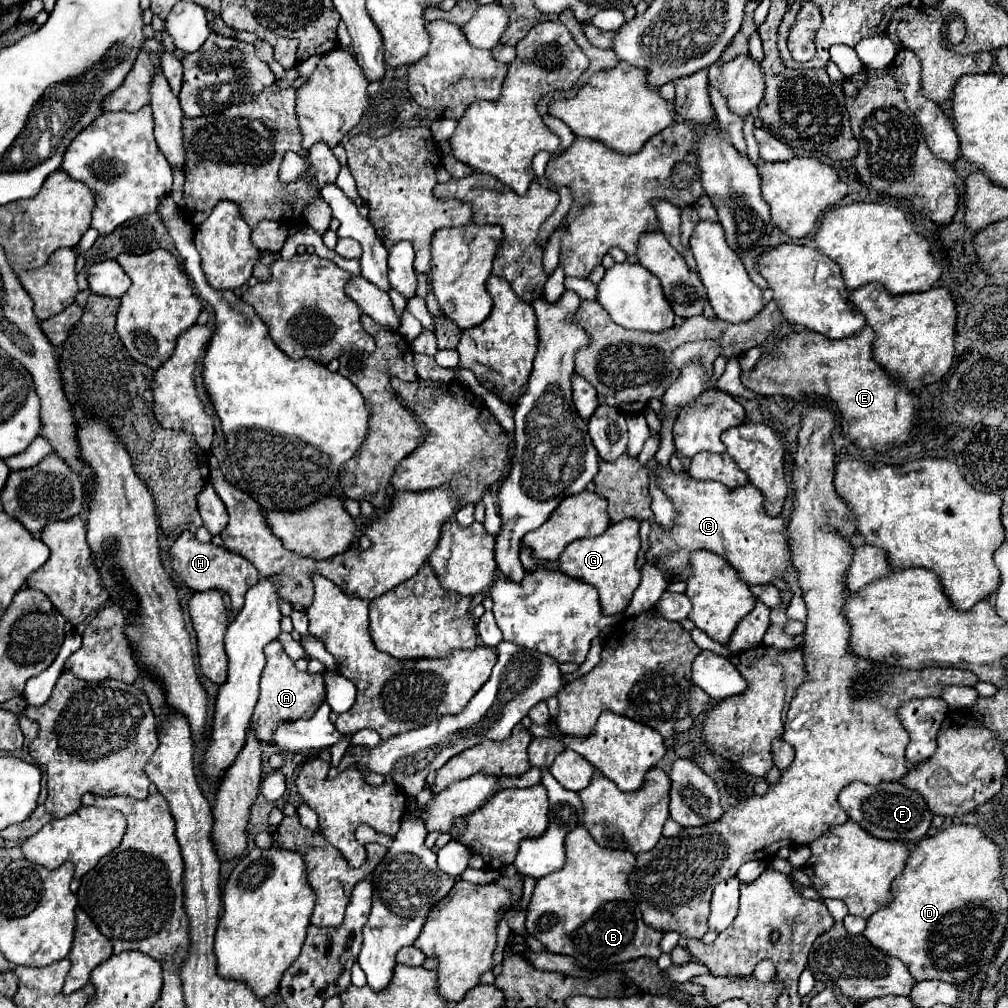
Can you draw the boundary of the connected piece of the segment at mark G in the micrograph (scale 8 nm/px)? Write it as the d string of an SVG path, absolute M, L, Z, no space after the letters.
M632 519L610 525L600 537L572 541L560 555L560 571L594 585L600 593L600 609L604 615L622 613L640 583L640 569L636 567L640 551L640 525Z

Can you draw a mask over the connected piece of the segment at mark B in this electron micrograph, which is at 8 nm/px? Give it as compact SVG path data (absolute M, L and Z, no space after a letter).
M576 827L564 839L566 863L560 871L550 873L536 881L530 903L526 907L526 931L536 937L548 951L574 957L586 969L606 969L608 965L638 959L638 957L660 957L662 931L648 927L636 907L634 895L628 889L628 875L634 867L634 855L628 851L612 851L596 845L584 827Z

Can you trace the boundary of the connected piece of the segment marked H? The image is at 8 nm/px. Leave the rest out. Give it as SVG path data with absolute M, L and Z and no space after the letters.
M184 531L170 549L172 569L174 573L192 589L192 591L208 591L210 587L224 589L230 595L232 613L238 613L244 607L244 595L250 587L260 581L256 567L238 553L230 553L226 547L216 547L212 543L200 543L190 531Z

